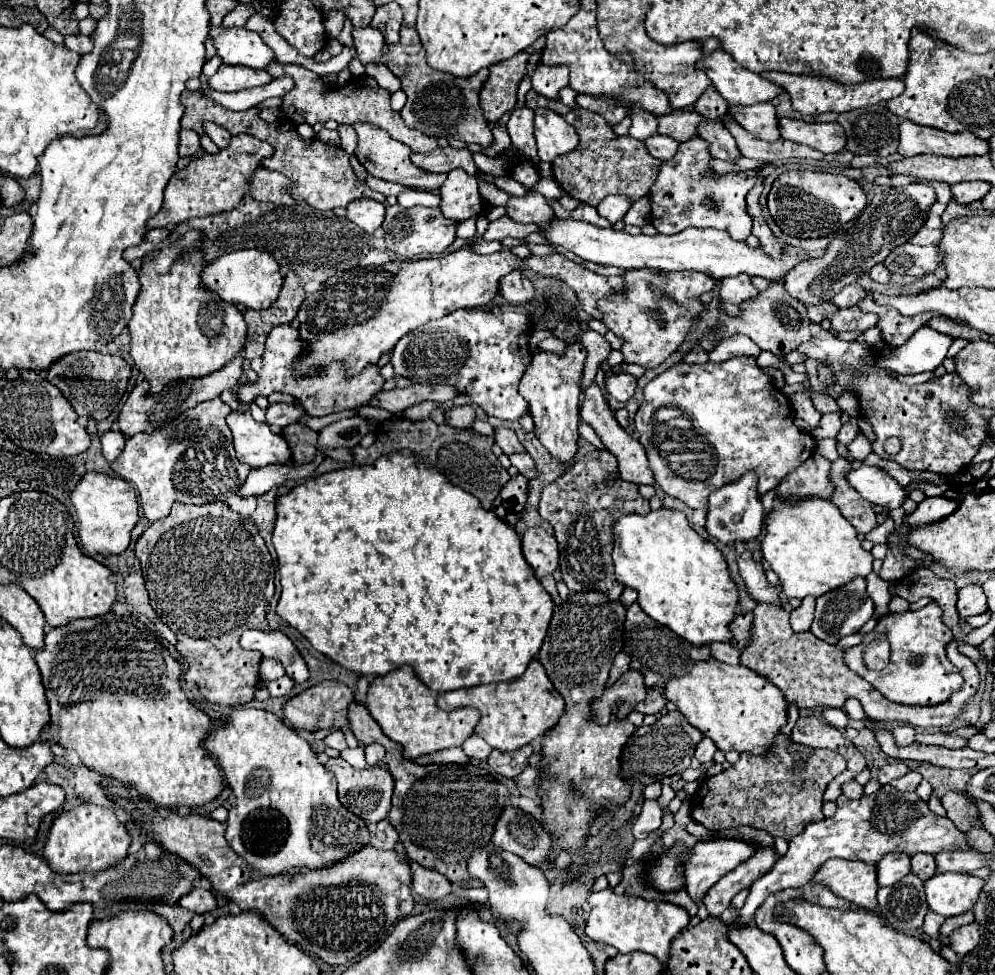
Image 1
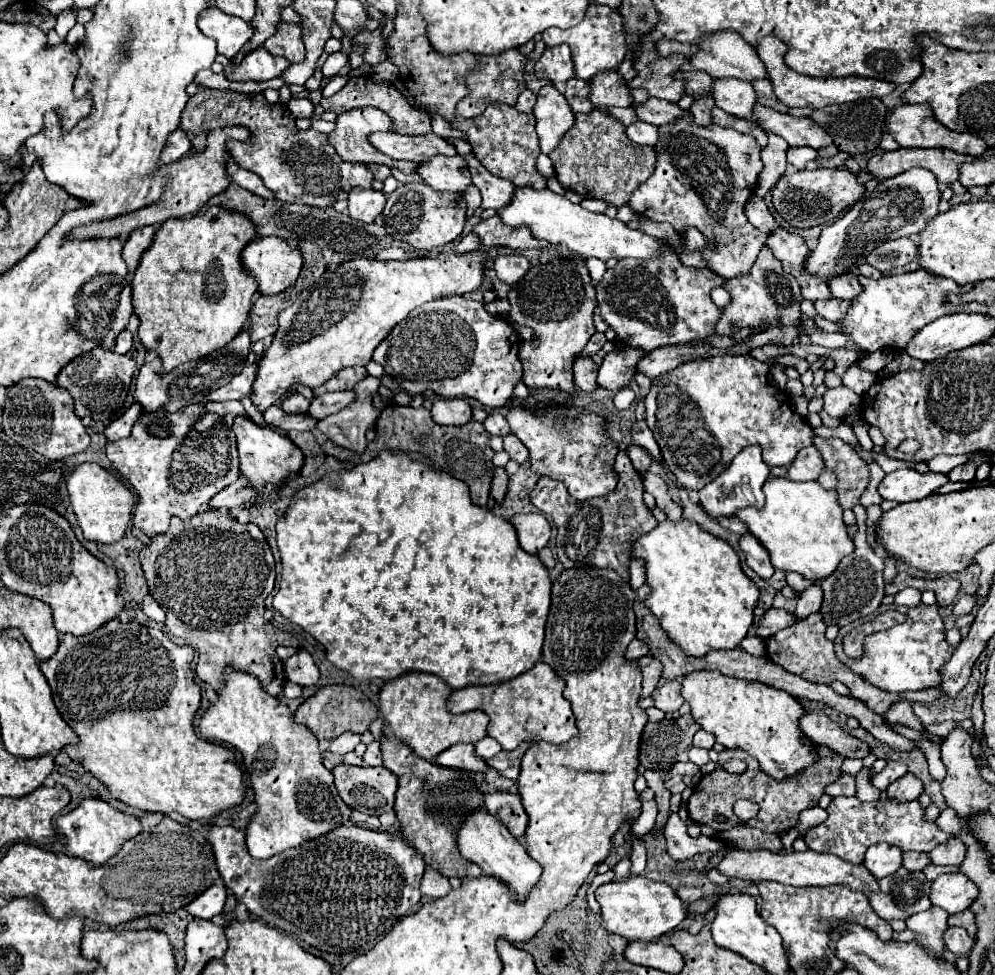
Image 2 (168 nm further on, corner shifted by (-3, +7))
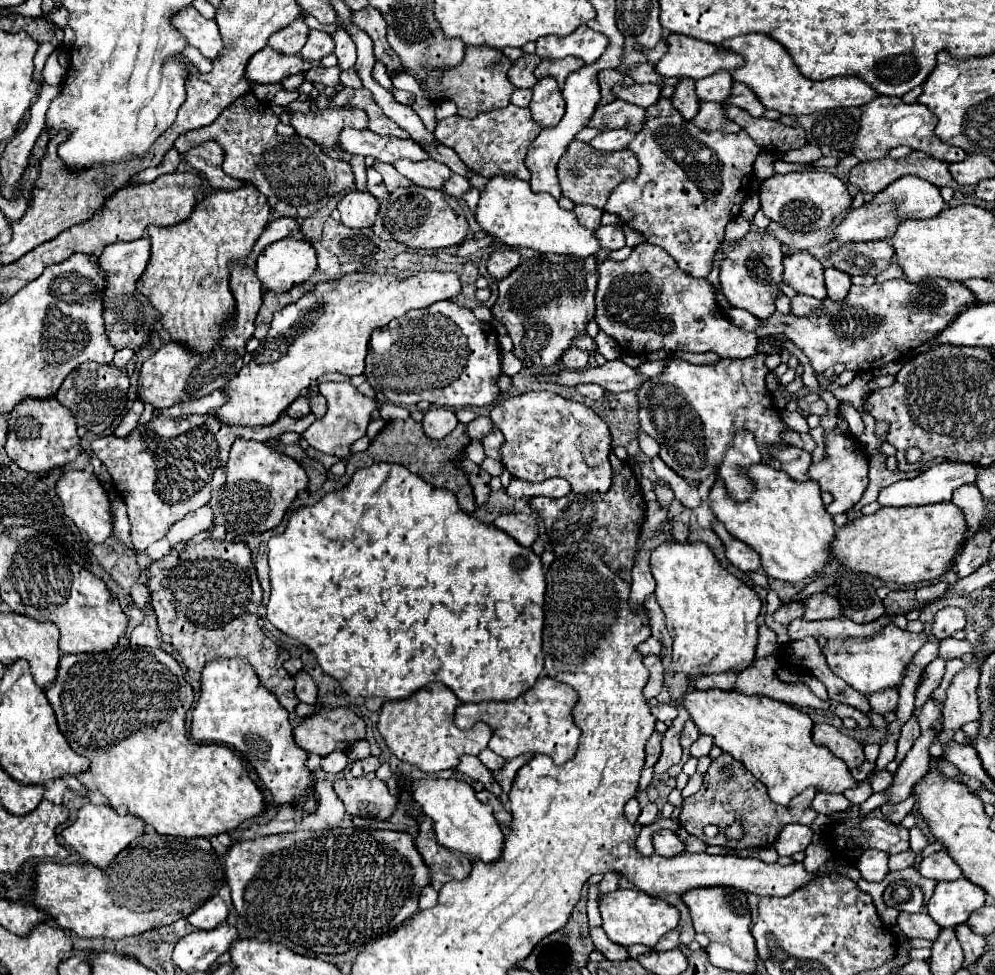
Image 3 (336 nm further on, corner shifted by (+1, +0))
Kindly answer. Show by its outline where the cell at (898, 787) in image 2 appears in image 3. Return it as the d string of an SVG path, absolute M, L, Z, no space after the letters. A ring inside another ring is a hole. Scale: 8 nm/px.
M910 796L906 800L898 802L898 804L882 804L880 810L882 810L882 814L884 814L886 820L890 820L890 822L902 822L904 816L914 810L914 804L916 804L916 800L914 800L914 796Z

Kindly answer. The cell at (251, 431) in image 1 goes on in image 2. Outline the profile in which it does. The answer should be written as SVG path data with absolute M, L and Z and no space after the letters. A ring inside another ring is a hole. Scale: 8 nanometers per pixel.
M238 417L234 421L234 433L238 439L238 455L240 455L240 477L246 477L250 487L256 491L256 497L250 501L252 507L272 505L278 501L278 493L288 481L290 475L298 473L304 465L302 451L284 435L264 429L256 425L252 419Z

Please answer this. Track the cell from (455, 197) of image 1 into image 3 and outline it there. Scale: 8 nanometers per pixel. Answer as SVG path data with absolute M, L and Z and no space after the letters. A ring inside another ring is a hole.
M432 158L422 160L422 162L412 162L412 160L398 160L394 168L406 176L412 184L422 186L422 188L442 188L444 182L454 174L446 164L440 164Z

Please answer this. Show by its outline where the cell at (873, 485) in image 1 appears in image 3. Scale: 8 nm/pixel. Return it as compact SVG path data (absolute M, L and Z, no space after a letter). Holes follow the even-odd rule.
M942 462L932 468L928 468L924 474L912 480L900 480L888 488L884 488L878 494L880 506L922 506L922 504L936 504L936 502L948 502L952 498L952 490L970 484L976 480L976 466L964 464L964 462Z

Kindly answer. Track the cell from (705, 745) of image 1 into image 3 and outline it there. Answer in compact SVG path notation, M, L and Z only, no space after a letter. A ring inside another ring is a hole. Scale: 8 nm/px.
M700 736L692 746L690 746L690 754L694 758L700 758L700 756L706 756L712 748L712 738L710 736Z

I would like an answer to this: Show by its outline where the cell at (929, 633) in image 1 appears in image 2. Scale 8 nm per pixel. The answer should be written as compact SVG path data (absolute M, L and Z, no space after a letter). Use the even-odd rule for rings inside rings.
M882 605L878 611L874 611L874 617L888 611L896 609L902 615L908 615L904 623L890 627L888 631L872 633L864 639L864 651L862 657L850 659L842 651L842 633L848 633L852 625L840 627L838 637L834 639L834 649L836 657L856 675L860 675L864 681L868 681L874 687L880 687L882 691L890 693L904 693L904 691L920 691L920 689L930 689L938 687L940 683L940 667L952 657L954 647L948 645L944 637L944 623L942 617L938 615L938 605L918 605L914 609L908 607L898 607L898 605Z

